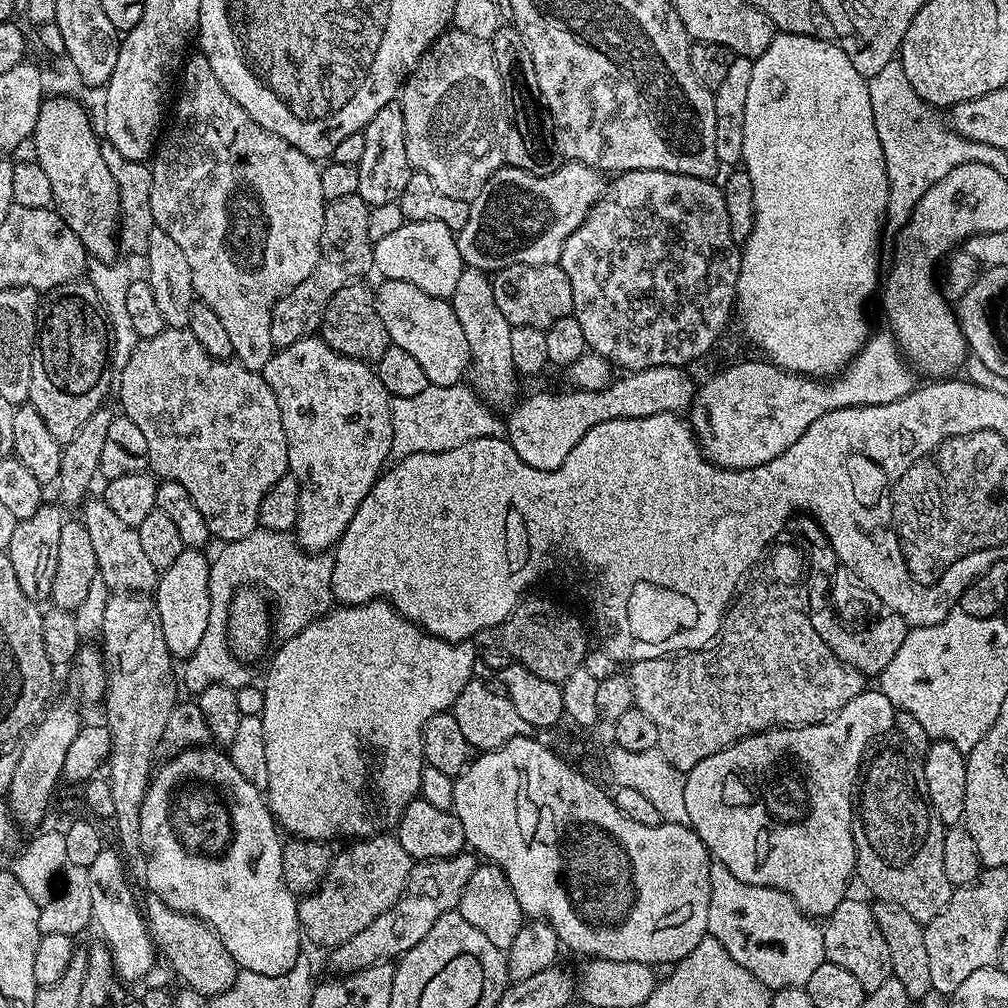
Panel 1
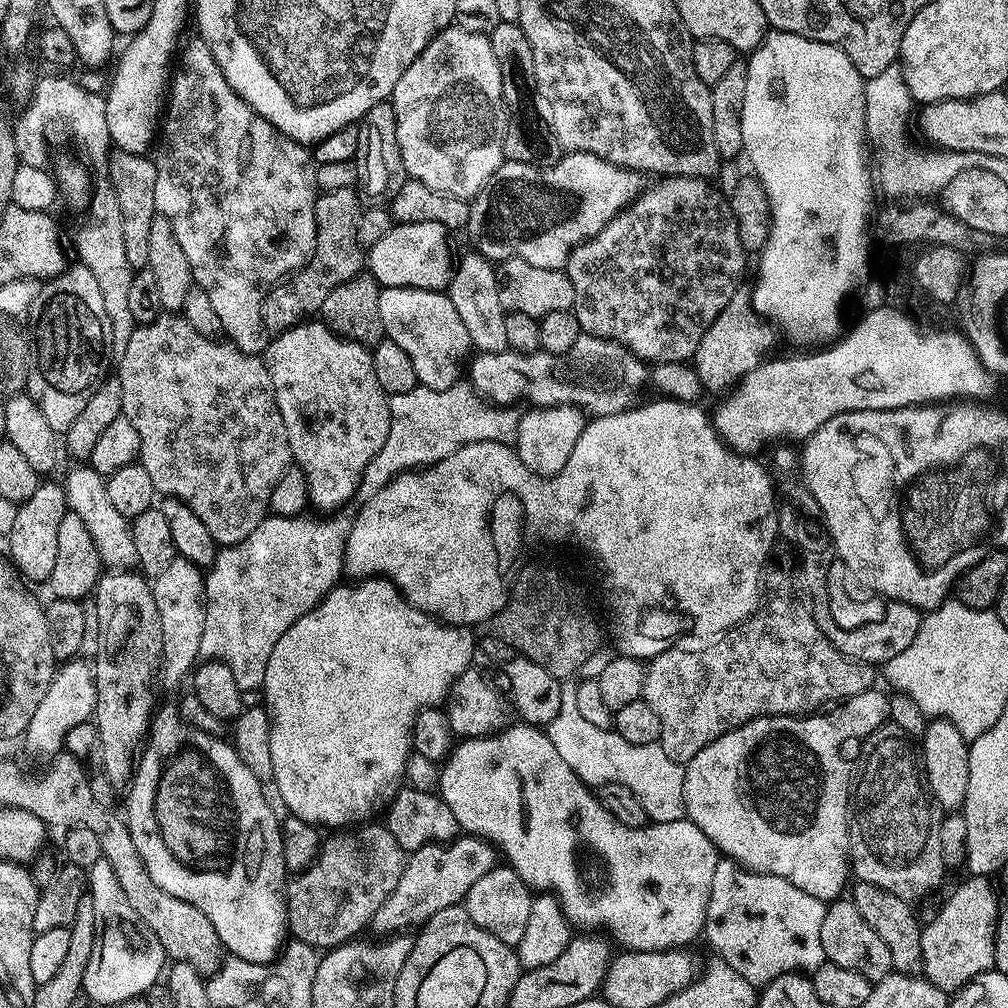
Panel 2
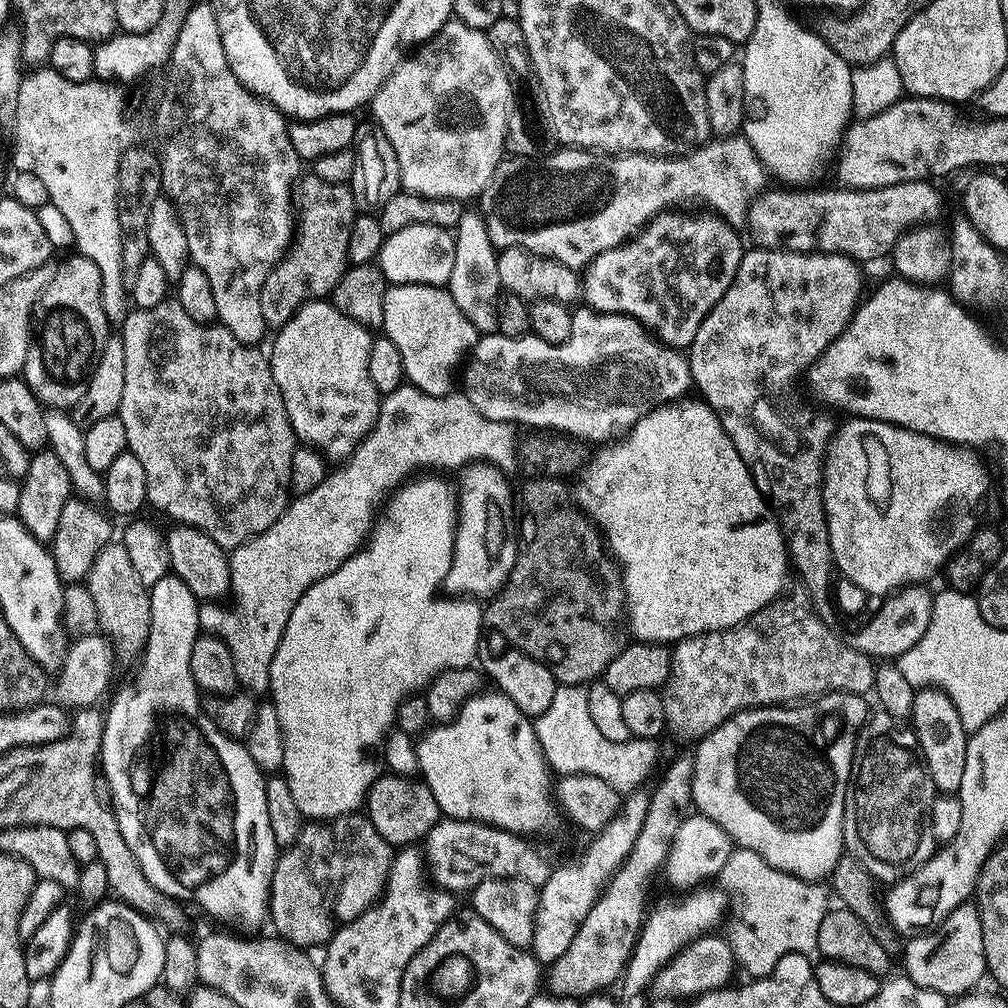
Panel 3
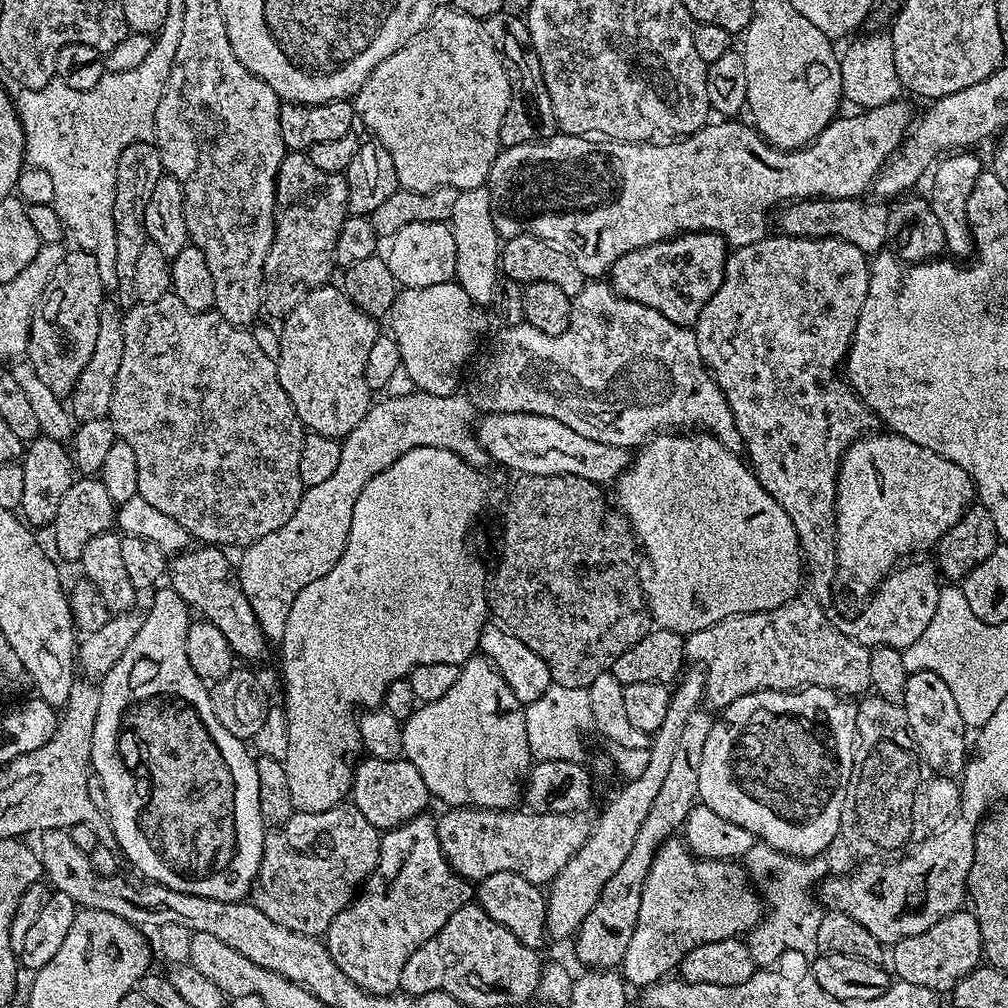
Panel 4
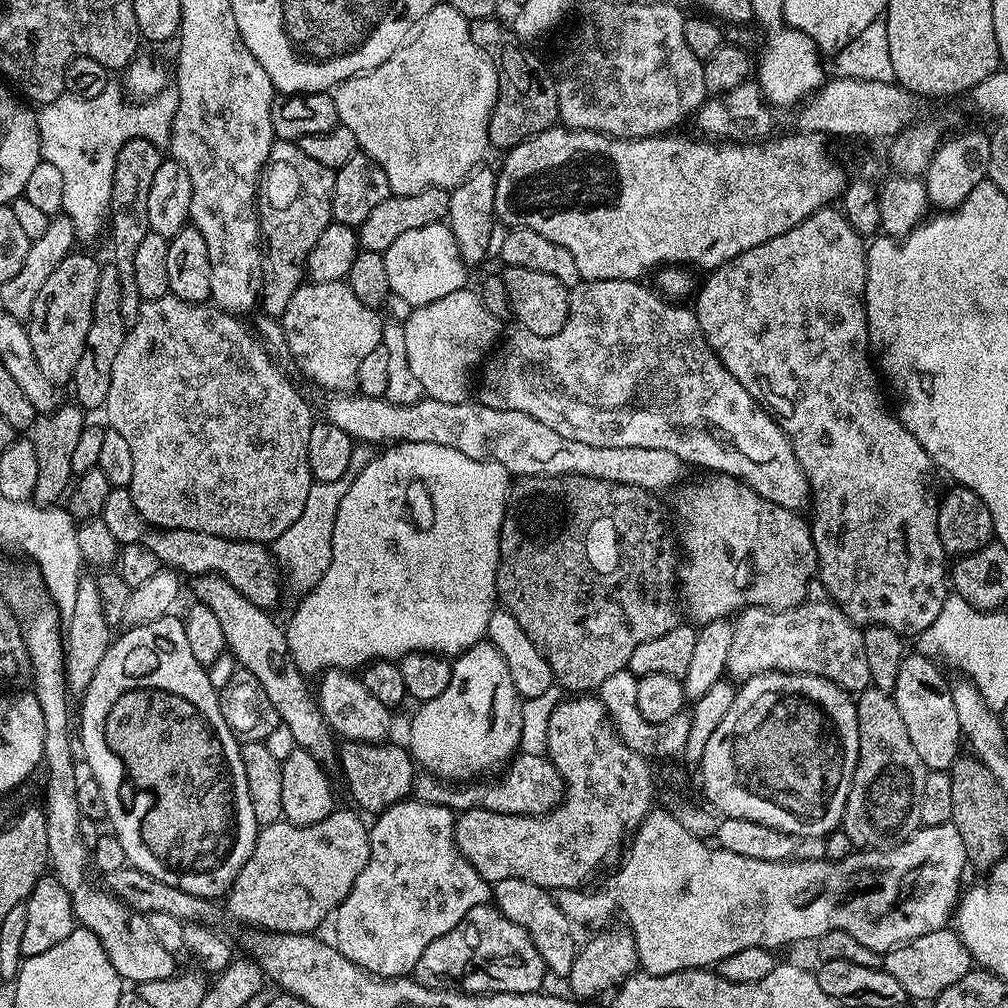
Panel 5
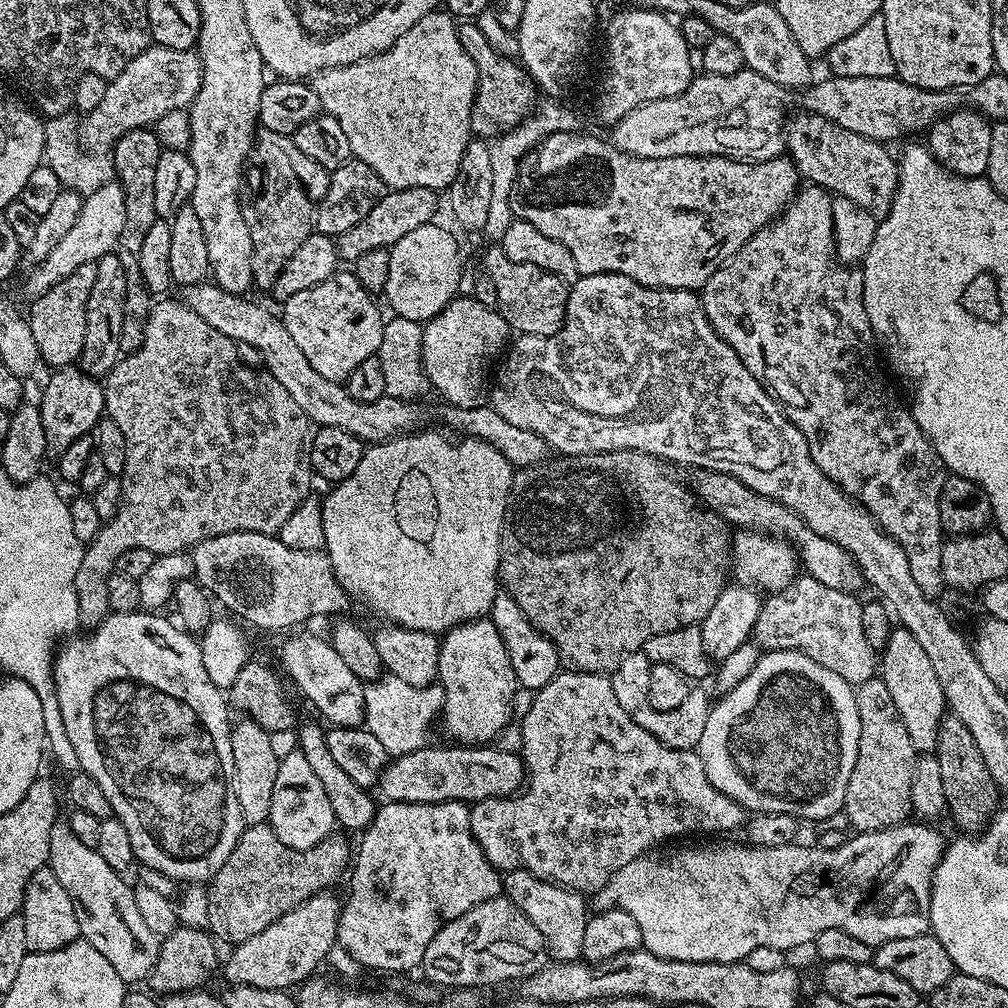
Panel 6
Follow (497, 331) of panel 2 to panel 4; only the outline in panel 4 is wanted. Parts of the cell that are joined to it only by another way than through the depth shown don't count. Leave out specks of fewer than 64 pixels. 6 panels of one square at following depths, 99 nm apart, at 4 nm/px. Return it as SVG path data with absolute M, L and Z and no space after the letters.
M487 186L460 191L450 227L454 234L456 251L455 283L460 284L462 290L466 290L466 294L475 304L487 306L490 302L490 294L494 294L494 286L501 275L500 246L502 243L502 237L494 226L494 218L490 210L490 190Z

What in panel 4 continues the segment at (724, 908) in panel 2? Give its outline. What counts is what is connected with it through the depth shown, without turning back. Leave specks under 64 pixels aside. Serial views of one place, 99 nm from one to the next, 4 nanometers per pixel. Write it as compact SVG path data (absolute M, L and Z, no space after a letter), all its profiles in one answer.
M758 842L742 857L743 867L751 879L762 889L768 911L747 935L746 943L757 967L773 967L786 952L800 954L811 962L820 954L818 948L818 925L823 909L809 895L810 888L830 875L830 863L825 853L807 858L787 855L768 844Z

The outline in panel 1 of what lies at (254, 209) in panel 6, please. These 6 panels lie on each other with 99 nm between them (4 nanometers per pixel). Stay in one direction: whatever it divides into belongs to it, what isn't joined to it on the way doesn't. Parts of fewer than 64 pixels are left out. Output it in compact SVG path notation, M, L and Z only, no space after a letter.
M359 194L325 203L318 262L310 278L291 288L270 314L270 342L273 349L294 346L294 342L302 338L317 335L326 306L336 297L338 290L363 281L364 275L373 271L374 241L370 238L369 207Z

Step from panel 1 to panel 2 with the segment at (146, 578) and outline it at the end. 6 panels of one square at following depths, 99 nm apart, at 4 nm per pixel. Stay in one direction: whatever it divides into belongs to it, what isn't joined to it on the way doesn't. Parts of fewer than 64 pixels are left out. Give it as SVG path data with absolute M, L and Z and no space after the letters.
M87 463L76 464L68 472L68 477L62 480L68 510L78 514L82 522L86 522L86 528L90 530L90 536L94 538L98 546L101 565L108 570L128 570L136 564L134 554L134 538L132 537L132 526L129 517L118 514L117 508L110 502L108 493L108 481L99 476Z

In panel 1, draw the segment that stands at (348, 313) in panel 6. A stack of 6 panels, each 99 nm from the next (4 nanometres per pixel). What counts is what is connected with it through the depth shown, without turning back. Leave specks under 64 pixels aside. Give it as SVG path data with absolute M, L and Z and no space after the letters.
M319 335L307 336L294 342L294 346L273 351L262 375L270 390L274 390L278 410L282 410L282 426L288 443L288 470L298 478L300 487L294 539L305 552L327 553L342 538L358 506L362 506L366 494L370 494L392 456L393 397L380 383L375 367L338 354Z

